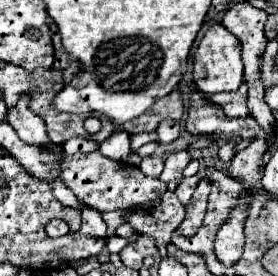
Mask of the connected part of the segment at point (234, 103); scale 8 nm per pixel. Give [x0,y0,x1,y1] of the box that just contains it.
[209,82,249,118]

